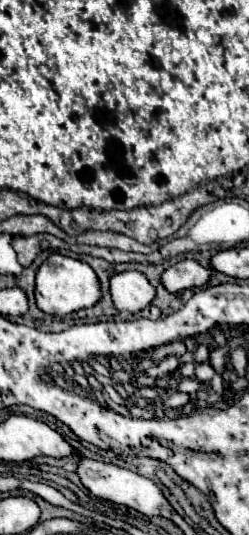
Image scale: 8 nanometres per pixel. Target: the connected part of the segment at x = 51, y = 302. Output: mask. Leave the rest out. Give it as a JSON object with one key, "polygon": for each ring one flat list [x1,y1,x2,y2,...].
{"polygon":[[50,254,46,262,40,266,36,276,36,304,40,310,54,314,54,316,66,316,76,310,92,308,102,298,100,292,100,280,96,272,82,260,62,256,62,254]]}

